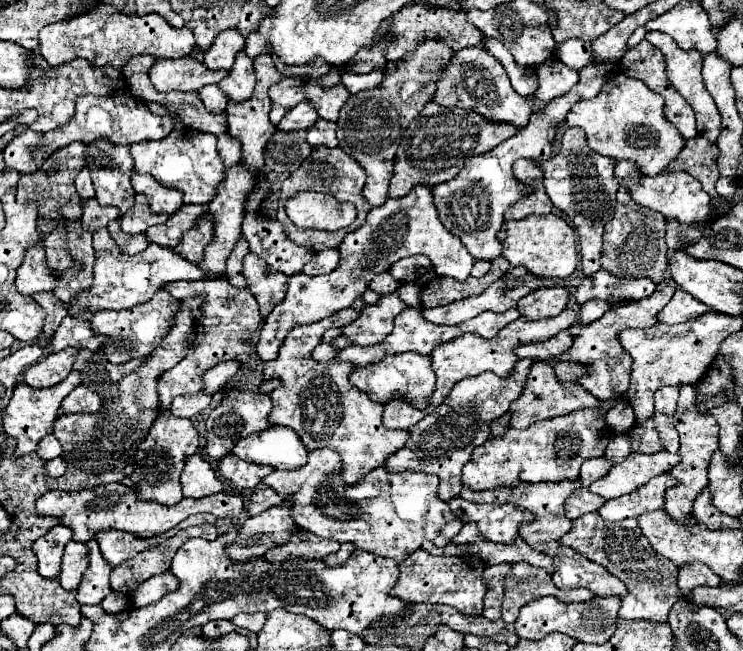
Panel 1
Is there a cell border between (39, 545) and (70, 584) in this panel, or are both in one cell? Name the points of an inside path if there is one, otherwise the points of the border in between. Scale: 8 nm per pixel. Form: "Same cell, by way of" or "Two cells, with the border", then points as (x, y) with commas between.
Two cells, with the border (58, 579), (61, 571), (61, 562), (65, 546), (67, 546), (67, 544), (72, 539)

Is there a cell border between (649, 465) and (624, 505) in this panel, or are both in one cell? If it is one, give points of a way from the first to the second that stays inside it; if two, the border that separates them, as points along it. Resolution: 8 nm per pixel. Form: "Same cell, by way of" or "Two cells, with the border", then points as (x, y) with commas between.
Two cells, with the border (607, 500), (631, 494), (631, 492), (638, 490), (641, 486), (647, 485), (647, 482), (650, 482), (653, 478), (668, 473)

